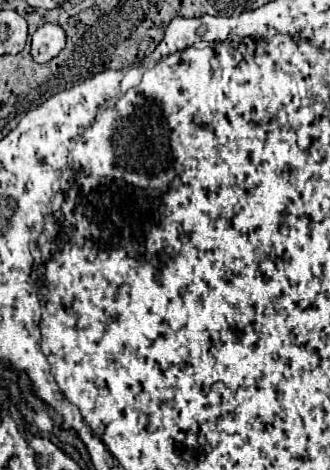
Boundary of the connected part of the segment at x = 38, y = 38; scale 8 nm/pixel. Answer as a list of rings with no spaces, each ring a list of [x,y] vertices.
[[[43,23],[31,37],[31,57],[37,63],[51,61],[65,47],[65,31],[61,25]]]

